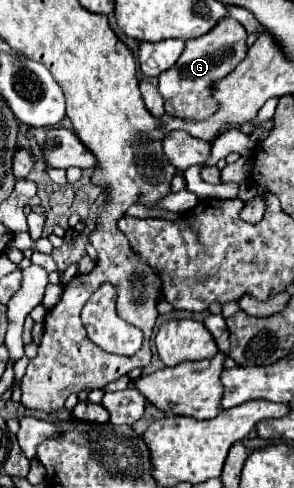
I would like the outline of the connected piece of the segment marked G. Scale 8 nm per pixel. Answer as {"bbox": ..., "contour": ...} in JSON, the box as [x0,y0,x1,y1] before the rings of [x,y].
{"bbox":[159,16,245,122],"contour":[[[229,16],[221,18],[219,24],[207,34],[195,40],[187,40],[179,62],[175,62],[171,70],[165,70],[165,74],[159,74],[159,92],[165,100],[165,112],[195,122],[213,116],[219,110],[219,102],[213,96],[213,84],[231,74],[235,66],[245,58],[245,40],[245,28]]]}

